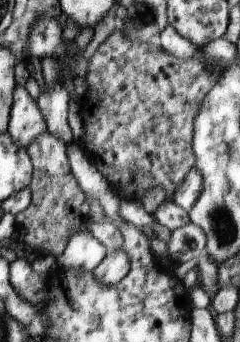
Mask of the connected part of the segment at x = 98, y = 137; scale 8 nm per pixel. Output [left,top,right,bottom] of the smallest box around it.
[80,24,223,201]

